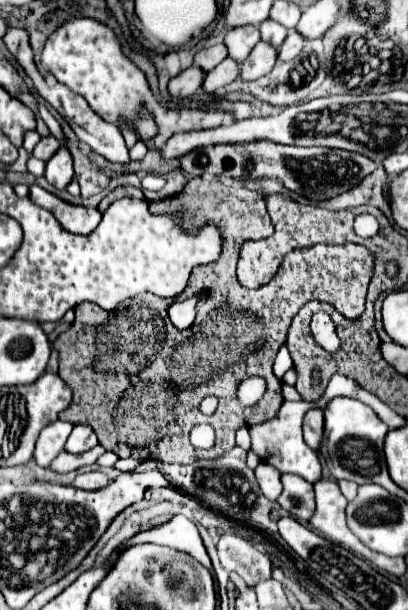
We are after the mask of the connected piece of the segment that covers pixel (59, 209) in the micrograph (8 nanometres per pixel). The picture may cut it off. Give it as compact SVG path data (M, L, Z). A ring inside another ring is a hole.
M31 185L29 189L31 189L29 197L31 197L37 205L45 207L47 211L51 211L51 213L57 217L57 221L59 221L67 231L71 231L71 233L87 235L87 233L91 233L91 231L99 225L99 221L101 221L101 211L95 209L95 207L71 205L71 203L55 197L53 193L45 191L45 189L39 187L39 185Z

